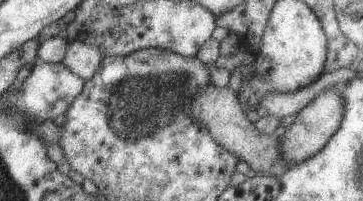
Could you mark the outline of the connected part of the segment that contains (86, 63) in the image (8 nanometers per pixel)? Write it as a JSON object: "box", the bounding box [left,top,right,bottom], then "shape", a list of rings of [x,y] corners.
{"box":[63,40,105,80],"shape":[[[74,40],[69,45],[67,56],[63,61],[72,71],[75,71],[85,80],[92,79],[100,66],[104,63],[105,55],[94,44]]]}

